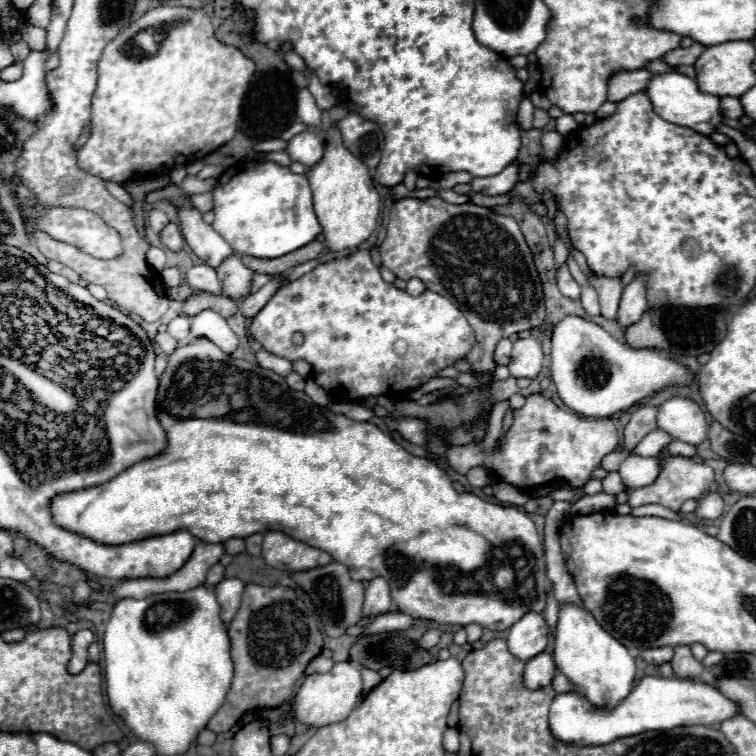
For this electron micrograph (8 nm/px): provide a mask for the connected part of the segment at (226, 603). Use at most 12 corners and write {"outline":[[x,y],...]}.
{"outline":[[223,578],[215,586],[221,618],[233,620],[245,584],[239,578]]}

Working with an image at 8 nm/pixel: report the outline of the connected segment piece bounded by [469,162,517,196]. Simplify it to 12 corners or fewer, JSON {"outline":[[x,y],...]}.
{"outline":[[517,164],[501,174],[473,178],[469,196],[507,194],[517,182]]}

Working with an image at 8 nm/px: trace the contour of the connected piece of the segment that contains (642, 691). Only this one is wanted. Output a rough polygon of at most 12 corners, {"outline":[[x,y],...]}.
{"outline":[[647,676],[611,712],[557,694],[549,728],[597,746],[715,726],[739,706],[715,686]]}

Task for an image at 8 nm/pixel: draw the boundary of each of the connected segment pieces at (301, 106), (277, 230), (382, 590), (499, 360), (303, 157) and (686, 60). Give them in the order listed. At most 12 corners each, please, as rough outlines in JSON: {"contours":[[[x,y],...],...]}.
{"contours":[[[307,88],[297,90],[297,120],[321,126],[321,110]],[[271,160],[217,180],[213,228],[279,258],[321,234],[307,176]],[[373,578],[365,590],[363,616],[391,610],[389,584]],[[501,340],[495,349],[497,365],[510,362],[512,341]],[[315,132],[293,136],[287,146],[291,160],[307,168],[325,152]],[[703,44],[677,48],[665,54],[671,66],[693,66],[707,50]]]}

